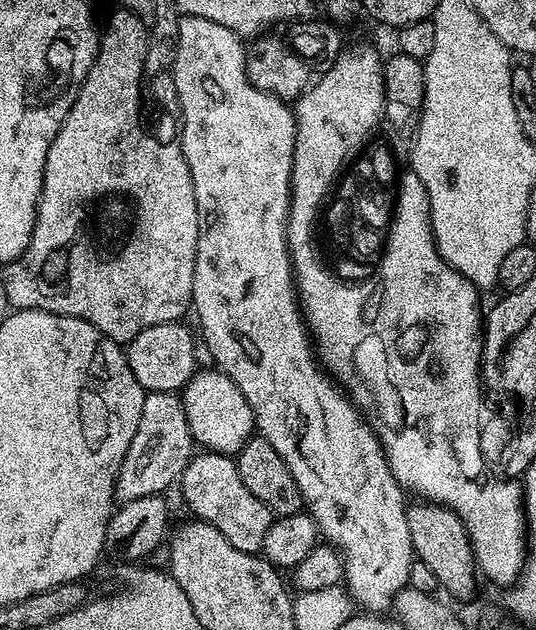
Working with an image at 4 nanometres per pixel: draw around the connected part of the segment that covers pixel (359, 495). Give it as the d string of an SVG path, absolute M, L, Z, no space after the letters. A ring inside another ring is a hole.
M182 16L178 22L178 42L173 49L174 55L174 84L172 92L176 97L176 108L182 111L180 118L180 139L182 153L188 162L188 170L192 174L192 186L196 190L196 210L198 211L198 241L196 242L196 270L192 282L193 315L198 315L198 324L202 327L200 340L206 343L210 356L215 360L217 367L244 394L248 406L254 415L254 427L257 435L284 458L284 466L292 474L296 486L302 495L305 511L309 513L318 528L321 539L335 547L342 554L342 574L344 587L350 593L350 599L359 609L370 614L382 614L393 605L396 594L408 585L408 570L414 561L414 547L412 538L408 534L408 518L406 510L407 501L402 501L404 489L396 482L390 473L386 455L378 435L374 433L365 416L352 403L345 391L327 373L312 347L312 337L307 329L302 314L300 301L296 295L296 281L294 279L294 266L290 263L290 246L286 243L286 221L290 218L290 175L294 165L294 114L291 105L272 92L257 89L249 81L246 72L248 55L243 37L237 32L228 30L228 26L220 26L220 22L208 22L208 18L195 16Z

